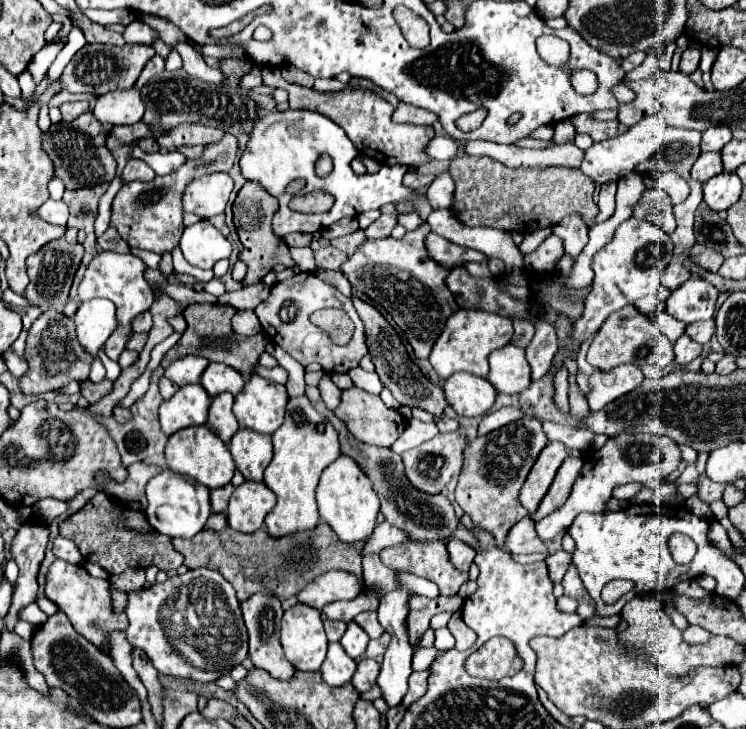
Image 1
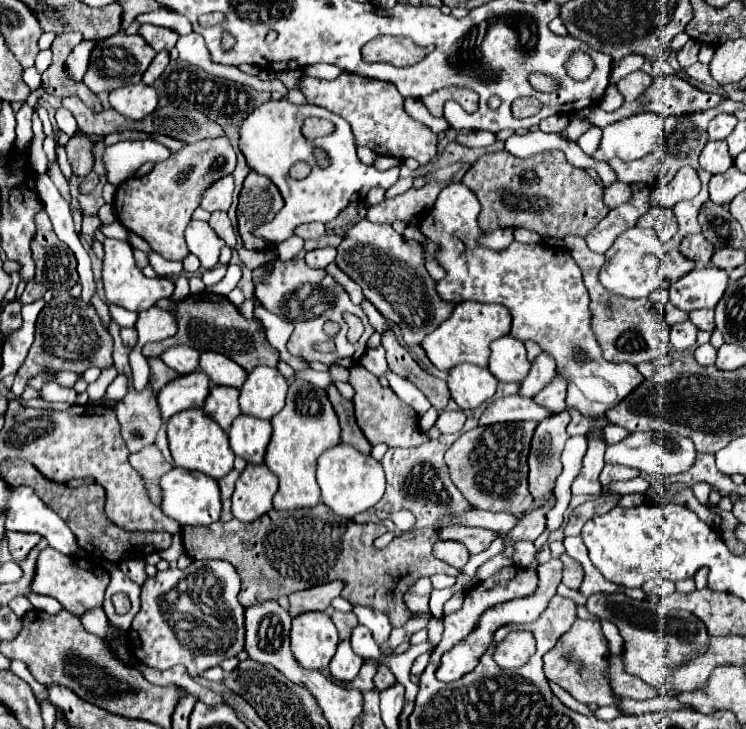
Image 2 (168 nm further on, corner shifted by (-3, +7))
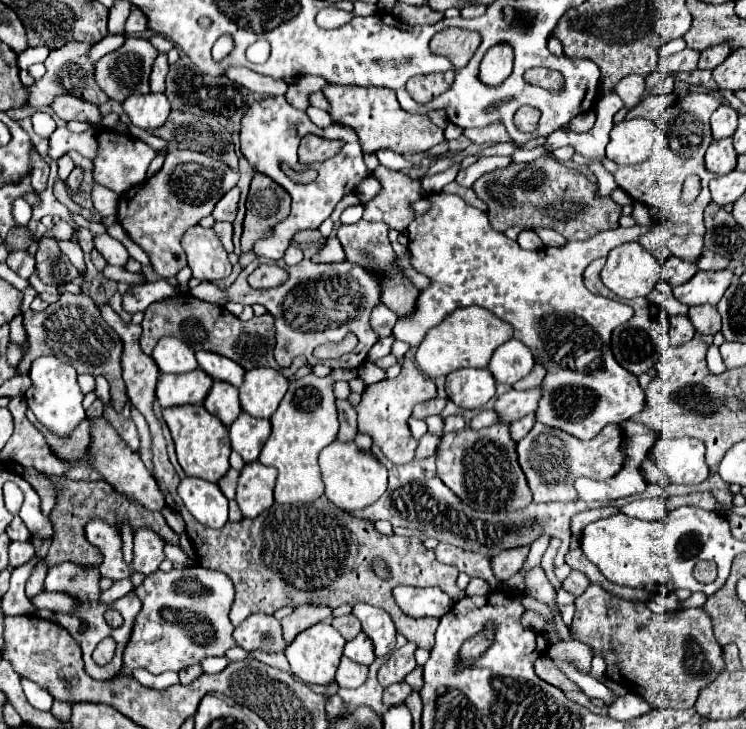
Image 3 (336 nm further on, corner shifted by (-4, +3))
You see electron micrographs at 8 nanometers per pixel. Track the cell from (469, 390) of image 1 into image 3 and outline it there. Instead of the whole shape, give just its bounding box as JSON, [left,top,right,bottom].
[447,368,495,408]

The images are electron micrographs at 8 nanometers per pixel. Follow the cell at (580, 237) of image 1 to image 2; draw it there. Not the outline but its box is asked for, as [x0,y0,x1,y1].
[564,236,670,366]

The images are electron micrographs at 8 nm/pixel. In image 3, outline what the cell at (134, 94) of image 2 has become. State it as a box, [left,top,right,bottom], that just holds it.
[123,94,169,130]

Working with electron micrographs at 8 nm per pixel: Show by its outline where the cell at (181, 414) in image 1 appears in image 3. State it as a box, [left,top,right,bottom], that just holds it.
[155,368,213,408]

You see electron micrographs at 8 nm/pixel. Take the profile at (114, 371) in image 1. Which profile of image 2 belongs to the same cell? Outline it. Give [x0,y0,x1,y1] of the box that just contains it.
[91,292,111,329]

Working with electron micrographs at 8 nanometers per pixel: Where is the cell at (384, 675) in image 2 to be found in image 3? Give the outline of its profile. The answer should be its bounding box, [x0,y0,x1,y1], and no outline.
[383,682,411,708]

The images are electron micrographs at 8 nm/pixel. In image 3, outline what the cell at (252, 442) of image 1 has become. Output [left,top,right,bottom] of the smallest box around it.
[229,412,271,462]

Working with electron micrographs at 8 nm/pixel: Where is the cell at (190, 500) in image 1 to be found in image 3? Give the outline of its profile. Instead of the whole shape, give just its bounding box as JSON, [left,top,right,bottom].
[177,478,227,528]

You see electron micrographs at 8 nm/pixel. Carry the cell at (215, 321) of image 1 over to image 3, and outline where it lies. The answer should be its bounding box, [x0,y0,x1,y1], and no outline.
[141,294,283,370]

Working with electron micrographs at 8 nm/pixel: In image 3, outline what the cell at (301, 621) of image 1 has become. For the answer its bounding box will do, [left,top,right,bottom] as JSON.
[285,622,343,684]

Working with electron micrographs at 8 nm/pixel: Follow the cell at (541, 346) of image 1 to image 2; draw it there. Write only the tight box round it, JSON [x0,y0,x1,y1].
[518,354,556,398]

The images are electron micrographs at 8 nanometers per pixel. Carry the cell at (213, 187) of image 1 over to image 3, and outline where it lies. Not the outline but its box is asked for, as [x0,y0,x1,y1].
[213,188,239,222]

